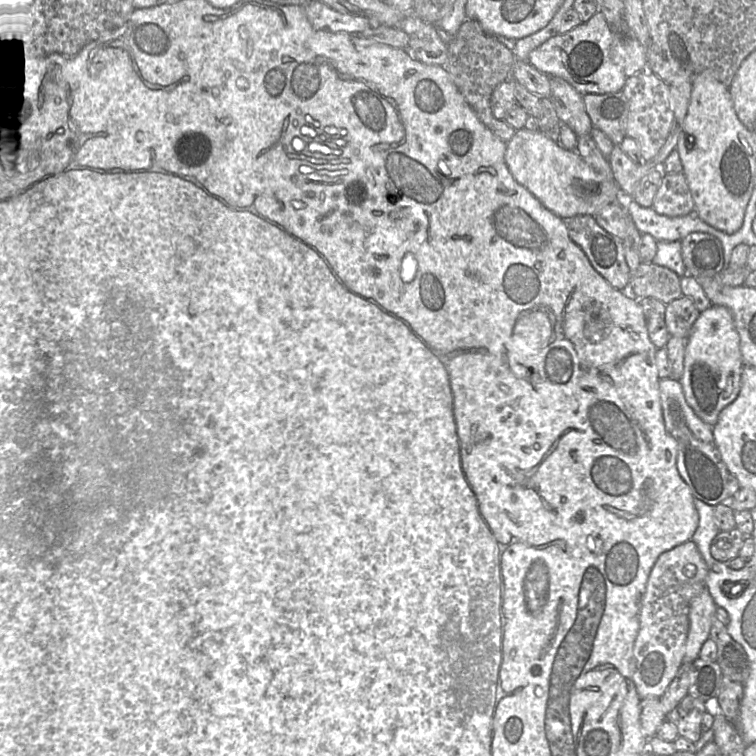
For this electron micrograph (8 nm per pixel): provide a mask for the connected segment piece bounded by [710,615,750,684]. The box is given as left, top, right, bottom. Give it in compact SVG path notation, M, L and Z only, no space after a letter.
M714 615L710 629L710 638L717 645L717 663L722 675L744 683L750 673L750 663L743 647L727 632L726 626Z

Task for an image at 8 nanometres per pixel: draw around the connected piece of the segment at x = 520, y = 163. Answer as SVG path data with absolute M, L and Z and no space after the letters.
M525 127L516 130L507 142L505 162L513 178L535 196L548 210L562 219L571 219L577 215L595 214L607 204L620 201L621 190L614 179L608 179L586 163L575 151L568 150L550 139L541 131Z

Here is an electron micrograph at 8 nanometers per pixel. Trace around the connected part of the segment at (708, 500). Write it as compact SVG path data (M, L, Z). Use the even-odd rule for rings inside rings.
M659 378L659 391L665 428L677 447L677 470L693 498L713 507L726 502L730 497L727 489L729 471L714 440L713 426L699 418L688 405L679 380Z

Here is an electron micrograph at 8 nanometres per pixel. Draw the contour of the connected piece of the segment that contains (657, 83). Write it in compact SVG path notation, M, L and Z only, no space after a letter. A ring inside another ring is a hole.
M648 69L627 77L623 92L627 98L629 113L626 136L633 138L639 145L645 161L652 160L665 143L673 122L669 85Z

